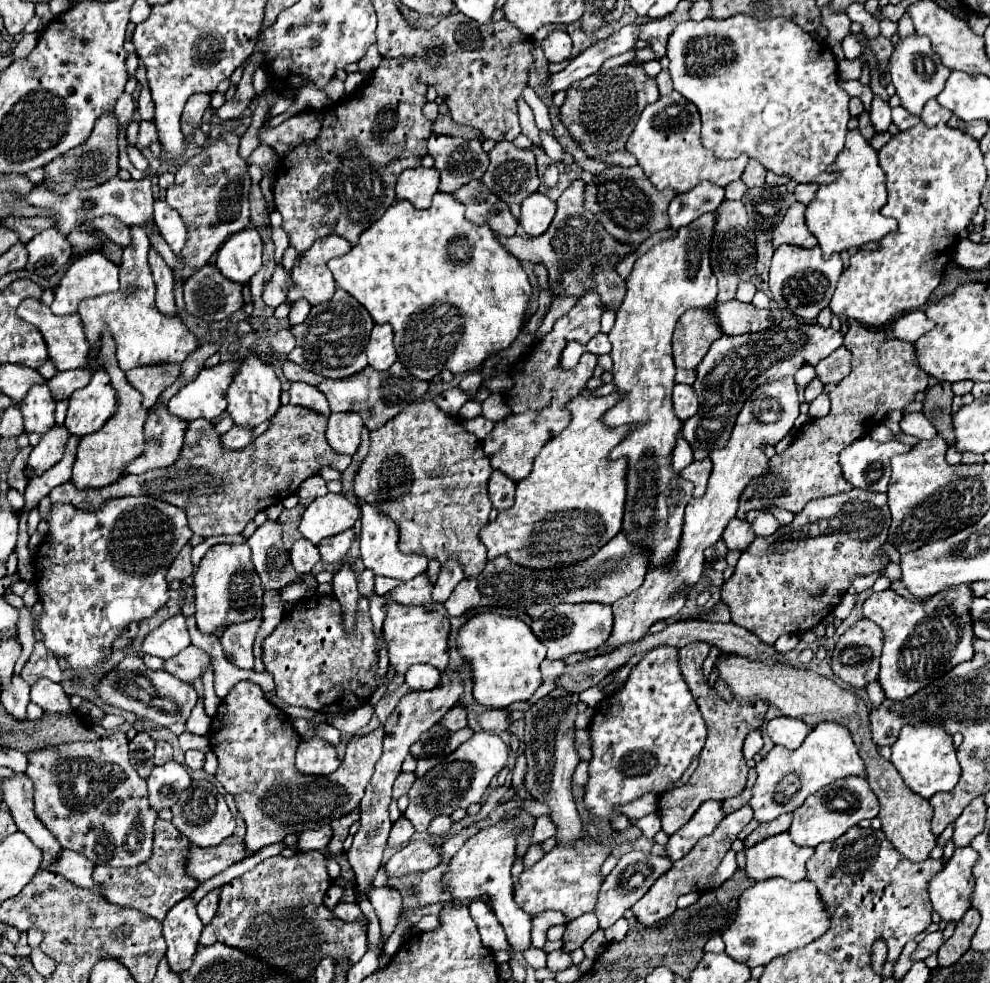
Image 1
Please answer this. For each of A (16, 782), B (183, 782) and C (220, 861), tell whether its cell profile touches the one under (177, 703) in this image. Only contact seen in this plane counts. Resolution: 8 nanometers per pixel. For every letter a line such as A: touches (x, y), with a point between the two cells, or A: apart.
A: apart
B: apart
C: apart

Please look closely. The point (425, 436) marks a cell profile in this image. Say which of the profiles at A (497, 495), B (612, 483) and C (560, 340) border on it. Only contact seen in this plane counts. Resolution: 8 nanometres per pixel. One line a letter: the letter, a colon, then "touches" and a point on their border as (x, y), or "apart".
A: touches (487, 488)
B: touches (482, 541)
C: touches (486, 456)

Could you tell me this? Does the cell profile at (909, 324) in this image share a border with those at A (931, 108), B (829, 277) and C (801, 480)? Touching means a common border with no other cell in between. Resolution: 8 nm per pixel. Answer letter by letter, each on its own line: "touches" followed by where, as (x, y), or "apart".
A: apart
B: apart
C: touches (904, 340)

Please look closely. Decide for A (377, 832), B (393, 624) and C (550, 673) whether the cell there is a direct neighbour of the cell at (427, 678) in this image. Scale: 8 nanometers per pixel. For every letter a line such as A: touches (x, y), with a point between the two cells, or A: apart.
A: touches (427, 689)
B: touches (425, 664)
C: apart

